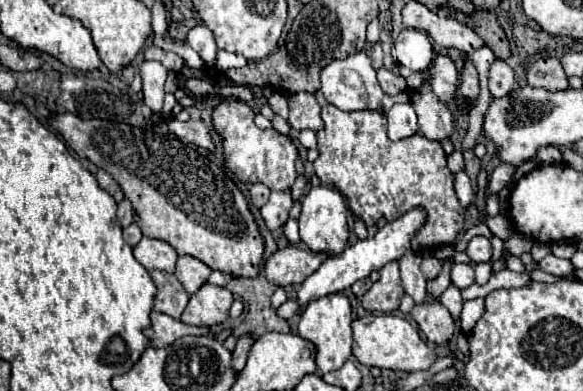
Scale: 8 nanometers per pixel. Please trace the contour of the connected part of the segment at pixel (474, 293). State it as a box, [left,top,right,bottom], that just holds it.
[461,284,491,300]

